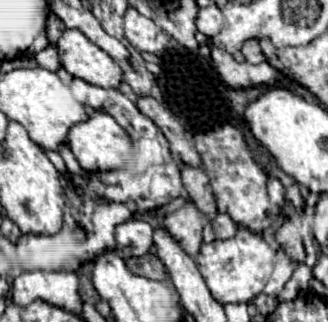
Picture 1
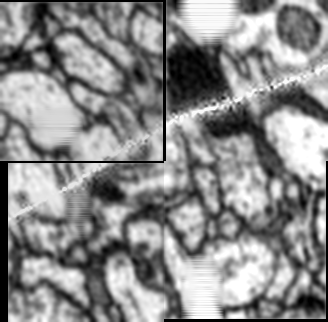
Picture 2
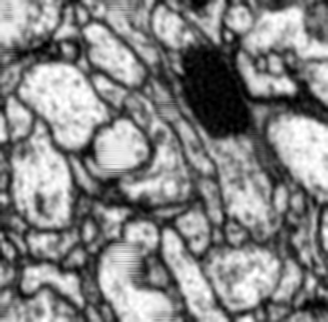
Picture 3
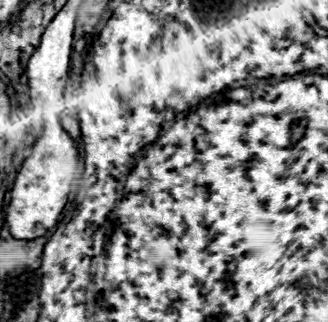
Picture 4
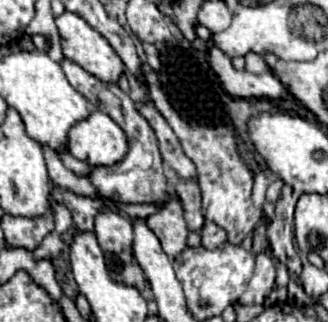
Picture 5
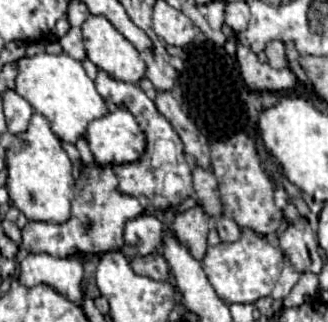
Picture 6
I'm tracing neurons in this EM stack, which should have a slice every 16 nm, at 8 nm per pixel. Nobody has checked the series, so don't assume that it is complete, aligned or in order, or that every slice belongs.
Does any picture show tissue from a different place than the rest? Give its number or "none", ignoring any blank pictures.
4

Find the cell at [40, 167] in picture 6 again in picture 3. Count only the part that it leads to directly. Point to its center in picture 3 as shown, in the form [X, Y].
[42, 187]

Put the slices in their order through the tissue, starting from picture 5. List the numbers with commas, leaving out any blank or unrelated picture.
5, 3, 2, 1, 6

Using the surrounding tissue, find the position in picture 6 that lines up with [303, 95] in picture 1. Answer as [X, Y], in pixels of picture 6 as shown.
[320, 108]

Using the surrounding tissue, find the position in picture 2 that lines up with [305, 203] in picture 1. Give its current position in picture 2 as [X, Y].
[305, 201]

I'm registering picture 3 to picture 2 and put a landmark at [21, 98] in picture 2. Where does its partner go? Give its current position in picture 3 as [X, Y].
[48, 92]

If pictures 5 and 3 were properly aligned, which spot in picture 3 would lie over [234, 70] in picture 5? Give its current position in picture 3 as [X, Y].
[256, 73]

